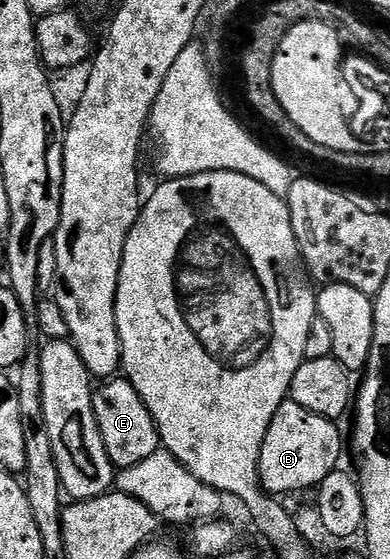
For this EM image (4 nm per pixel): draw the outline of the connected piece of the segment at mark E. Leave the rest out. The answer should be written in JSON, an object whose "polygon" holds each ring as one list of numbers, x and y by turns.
{"polygon":[[116,376,100,386,103,387,93,394,93,412,97,416,97,428,101,428,101,440,105,440,105,452,109,452,116,471,133,468,161,448,159,428,149,408,145,408,145,400,141,400,137,388,126,377]]}

